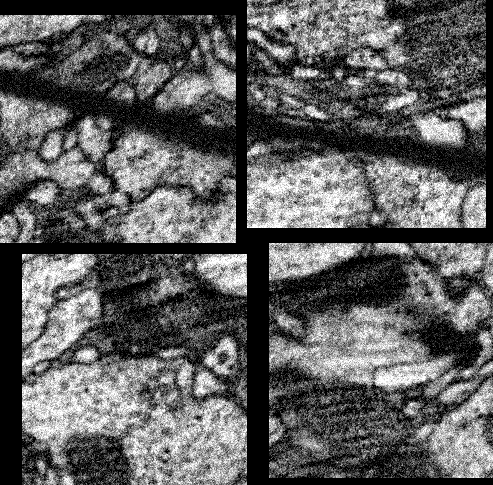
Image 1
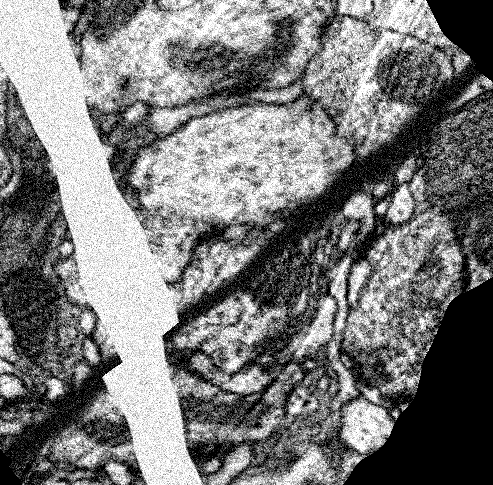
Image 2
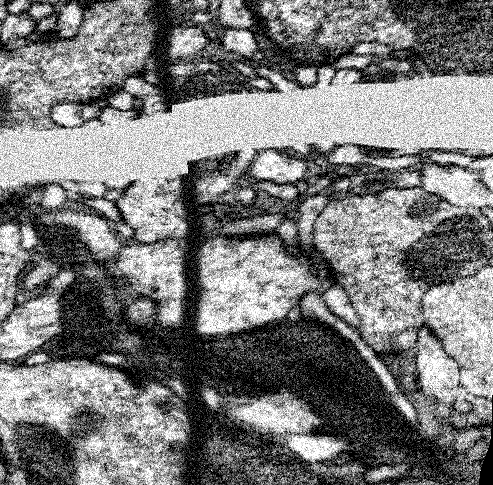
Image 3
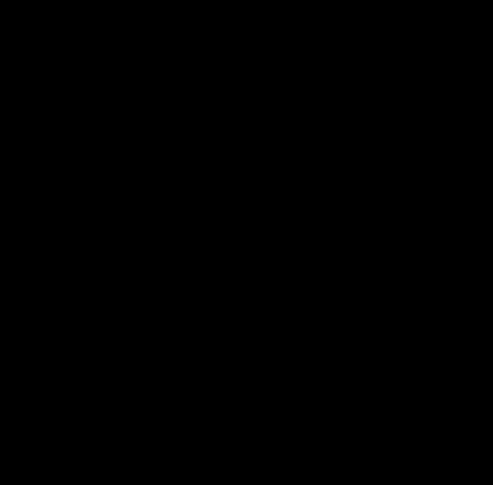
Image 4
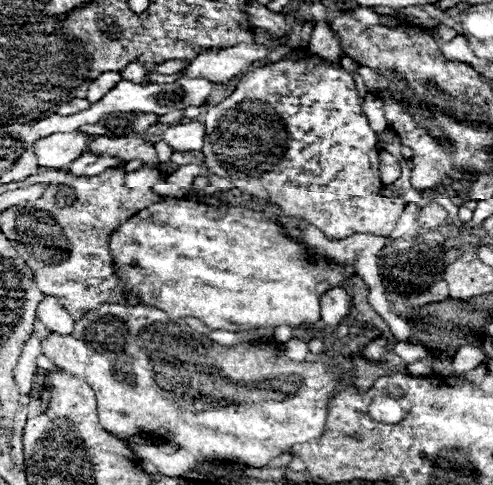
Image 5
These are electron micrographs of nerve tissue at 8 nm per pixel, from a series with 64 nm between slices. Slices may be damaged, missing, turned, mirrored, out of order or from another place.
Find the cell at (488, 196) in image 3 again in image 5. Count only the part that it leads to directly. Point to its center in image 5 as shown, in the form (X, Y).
(54, 151)

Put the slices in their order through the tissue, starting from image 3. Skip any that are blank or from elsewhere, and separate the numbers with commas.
3, 1, 2, 5

